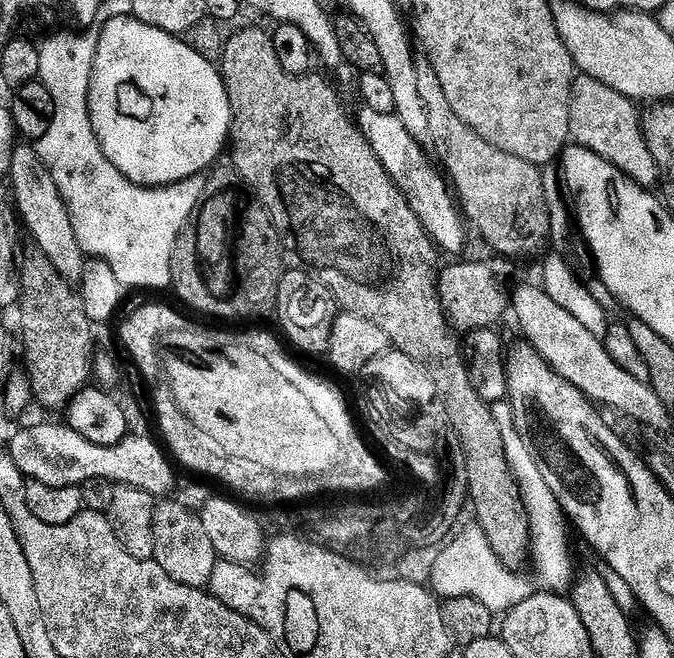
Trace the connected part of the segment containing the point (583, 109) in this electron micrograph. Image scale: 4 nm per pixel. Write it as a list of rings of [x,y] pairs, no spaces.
[[[583,74],[577,75],[570,84],[570,99],[568,100],[568,132],[573,136],[575,143],[582,148],[590,149],[598,154],[606,162],[610,162],[620,172],[623,172],[629,180],[640,186],[648,186],[652,179],[657,179],[656,163],[650,154],[648,144],[644,140],[644,129],[641,117],[636,116],[637,105],[631,99],[616,93],[608,85],[596,81],[592,77]]]

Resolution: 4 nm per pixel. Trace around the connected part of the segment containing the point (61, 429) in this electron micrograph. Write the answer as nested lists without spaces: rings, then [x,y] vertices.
[[[38,424],[24,428],[11,438],[8,454],[27,479],[54,489],[83,487],[91,483],[88,472],[106,472],[108,458],[103,443],[89,440],[68,424]]]

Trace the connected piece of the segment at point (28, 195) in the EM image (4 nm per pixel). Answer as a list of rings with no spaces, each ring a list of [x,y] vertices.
[[[16,146],[14,148],[10,192],[14,197],[15,211],[18,213],[23,227],[25,229],[28,227],[33,242],[40,247],[41,254],[46,258],[44,260],[52,266],[56,274],[76,286],[86,276],[86,270],[84,270],[86,257],[75,238],[67,207],[60,196],[60,187],[55,175],[40,160],[35,147]]]

